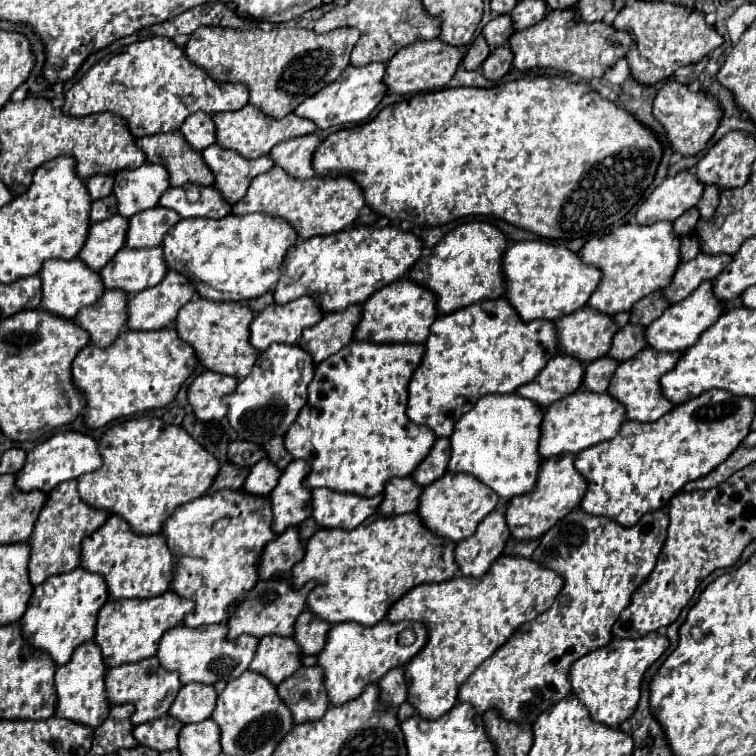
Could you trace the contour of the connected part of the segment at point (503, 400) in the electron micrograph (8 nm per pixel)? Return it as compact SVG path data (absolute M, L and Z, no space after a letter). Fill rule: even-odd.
M518 394L482 396L476 402L476 406L456 422L456 430L450 436L452 450L450 450L448 472L450 474L458 474L458 472L472 474L482 484L492 488L500 498L512 498L512 496L526 494L528 490L534 488L536 474L538 474L538 468L540 468L540 462L542 462L542 458L538 456L540 422L542 422L542 408L532 400L526 400Z

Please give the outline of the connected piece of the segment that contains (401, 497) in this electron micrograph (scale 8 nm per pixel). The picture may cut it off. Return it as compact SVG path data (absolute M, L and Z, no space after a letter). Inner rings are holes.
M392 478L384 486L382 504L378 510L384 516L416 512L420 492L422 492L422 488L416 486L416 482L412 478Z

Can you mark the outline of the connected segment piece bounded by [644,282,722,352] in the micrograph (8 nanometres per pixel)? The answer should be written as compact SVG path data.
M704 282L698 286L698 290L694 290L688 298L684 298L678 304L672 304L670 308L664 310L664 314L660 318L656 318L648 328L646 328L646 344L652 350L660 350L660 352L680 352L686 350L688 346L692 346L698 336L712 326L718 316L722 314L722 302L712 294L712 282Z

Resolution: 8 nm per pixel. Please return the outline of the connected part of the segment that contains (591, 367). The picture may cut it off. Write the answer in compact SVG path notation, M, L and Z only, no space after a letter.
M608 356L598 358L598 360L590 362L590 364L586 364L582 388L588 390L588 392L606 392L608 382L610 382L616 366L618 366L618 362L614 362Z

